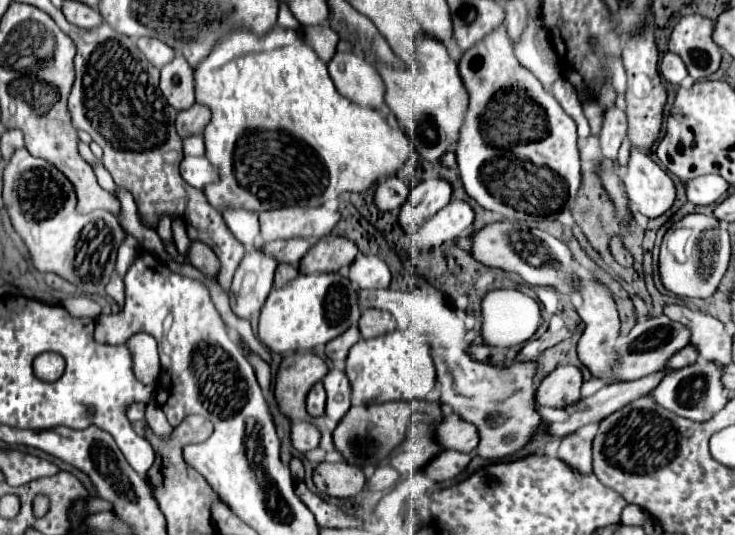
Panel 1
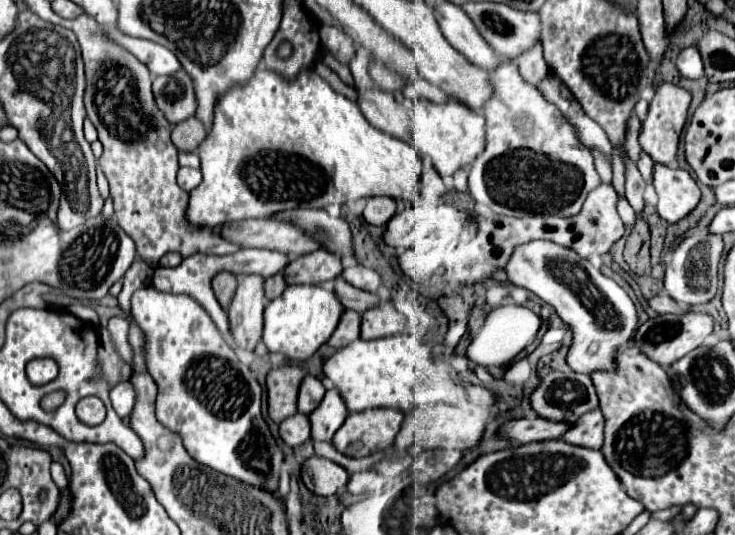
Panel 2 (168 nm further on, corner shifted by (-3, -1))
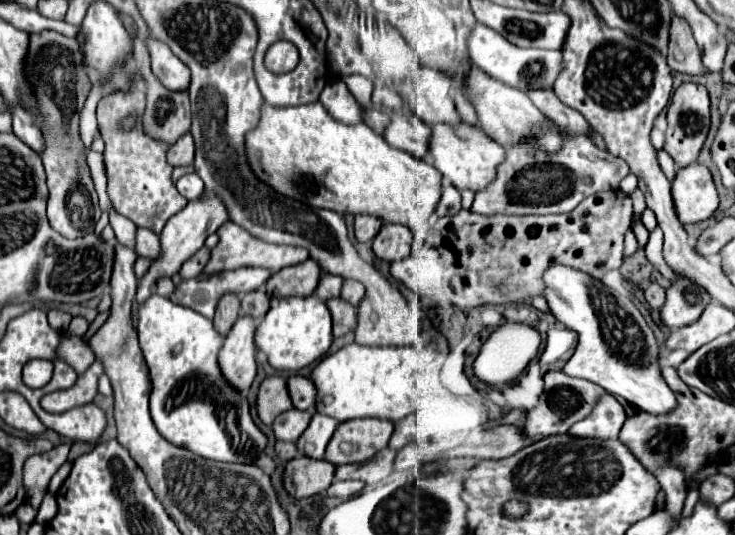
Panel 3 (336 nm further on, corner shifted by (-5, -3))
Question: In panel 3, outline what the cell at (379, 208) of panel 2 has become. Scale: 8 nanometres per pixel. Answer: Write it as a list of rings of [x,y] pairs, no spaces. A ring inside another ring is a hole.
[[[357,215],[357,219],[355,219],[355,237],[361,243],[365,243],[365,241],[373,239],[379,233],[381,225],[383,225],[383,221],[379,221],[379,217],[375,217],[375,215]]]

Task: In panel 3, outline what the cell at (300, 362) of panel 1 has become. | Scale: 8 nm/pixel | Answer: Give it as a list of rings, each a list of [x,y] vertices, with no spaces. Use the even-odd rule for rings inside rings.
[[[265,377],[257,393],[257,413],[265,425],[273,425],[275,417],[293,409],[285,377]]]

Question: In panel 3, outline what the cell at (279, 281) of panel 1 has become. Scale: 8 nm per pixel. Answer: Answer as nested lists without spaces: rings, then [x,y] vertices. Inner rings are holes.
[[[265,285],[247,293],[247,295],[243,295],[243,299],[241,299],[241,311],[251,313],[257,321],[261,317],[265,317],[265,313],[269,311],[269,305],[271,305],[271,295],[267,293]]]

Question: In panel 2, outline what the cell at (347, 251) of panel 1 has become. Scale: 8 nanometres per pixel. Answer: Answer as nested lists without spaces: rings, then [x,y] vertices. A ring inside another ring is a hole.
[[[317,249],[305,257],[299,257],[295,261],[291,261],[283,275],[287,285],[309,285],[309,283],[325,283],[335,279],[337,275],[341,275],[343,265],[341,265],[341,257],[325,251],[325,249]]]

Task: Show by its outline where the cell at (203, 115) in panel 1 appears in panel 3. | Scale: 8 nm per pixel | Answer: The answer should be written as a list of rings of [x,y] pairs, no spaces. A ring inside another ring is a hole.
[[[185,133],[177,143],[173,143],[167,151],[167,161],[177,167],[177,165],[191,165],[195,155],[195,141],[191,133]]]

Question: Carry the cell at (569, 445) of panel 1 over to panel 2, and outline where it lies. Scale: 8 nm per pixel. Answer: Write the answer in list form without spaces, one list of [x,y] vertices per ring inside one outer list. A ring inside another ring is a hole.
[[[597,407],[585,413],[581,419],[577,419],[577,423],[573,423],[571,429],[565,431],[561,439],[573,445],[599,449],[603,443],[603,427],[605,427],[605,417],[601,415],[601,409]]]

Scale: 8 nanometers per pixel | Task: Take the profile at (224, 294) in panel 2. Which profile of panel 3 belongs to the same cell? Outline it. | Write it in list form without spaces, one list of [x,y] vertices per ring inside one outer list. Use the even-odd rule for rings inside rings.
[[[225,293],[219,303],[217,303],[217,311],[215,311],[215,329],[221,333],[221,335],[227,335],[231,325],[237,321],[239,317],[239,309],[241,309],[241,301],[235,293]]]

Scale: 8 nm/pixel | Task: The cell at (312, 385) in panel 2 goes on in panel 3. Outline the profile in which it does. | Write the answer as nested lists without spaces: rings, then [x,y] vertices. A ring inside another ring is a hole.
[[[293,375],[287,379],[289,389],[291,389],[291,399],[293,399],[293,407],[307,411],[315,407],[315,385],[311,379],[301,377],[301,375]]]

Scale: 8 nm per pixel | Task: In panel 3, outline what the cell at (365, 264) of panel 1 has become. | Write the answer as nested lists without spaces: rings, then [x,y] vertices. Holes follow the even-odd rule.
[[[345,279],[345,283],[343,283],[343,299],[357,307],[363,301],[363,297],[365,297],[365,285],[361,281],[357,281],[357,279]]]

